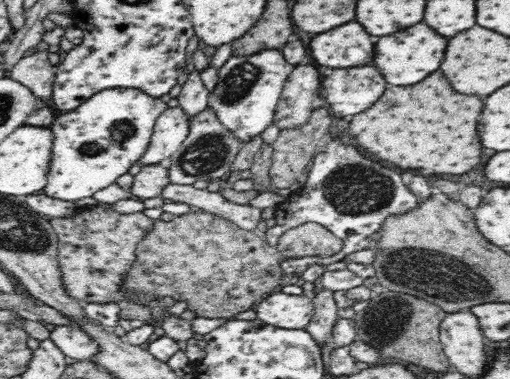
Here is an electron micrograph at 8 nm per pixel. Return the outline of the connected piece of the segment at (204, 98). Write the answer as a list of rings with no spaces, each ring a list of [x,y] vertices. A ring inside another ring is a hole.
[[[207,57],[207,63],[201,70],[190,66],[190,73],[184,84],[181,85],[181,92],[177,96],[179,106],[190,116],[194,117],[204,107],[208,107],[208,95],[210,91],[202,81],[201,73],[211,66],[211,57]]]

